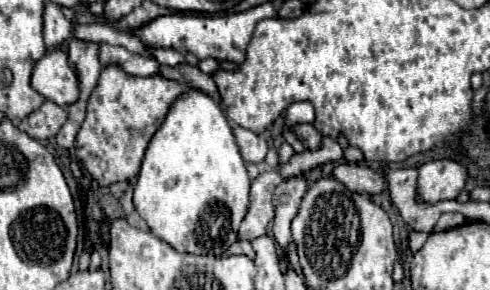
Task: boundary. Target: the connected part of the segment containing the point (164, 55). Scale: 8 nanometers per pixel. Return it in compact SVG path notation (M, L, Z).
M150 48L150 52L152 52L154 58L156 58L160 64L164 64L164 66L178 66L178 64L184 62L184 56L182 56L180 52L176 52L176 50L152 50L152 48Z

